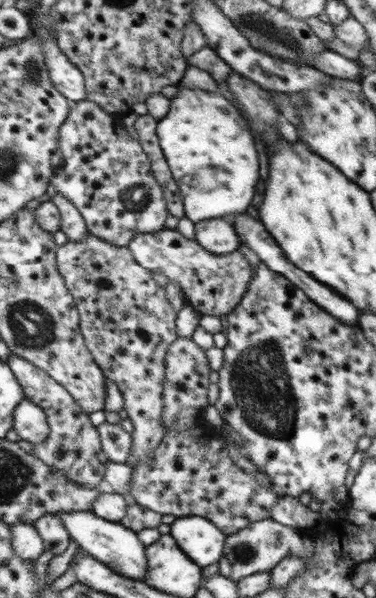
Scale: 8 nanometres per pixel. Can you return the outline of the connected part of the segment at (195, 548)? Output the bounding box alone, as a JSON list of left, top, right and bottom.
[171,516,228,568]

